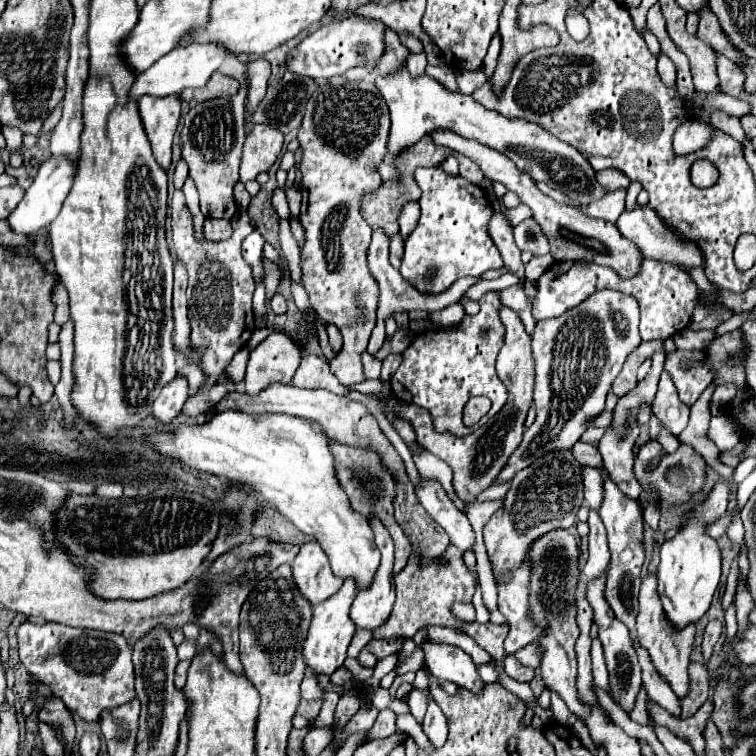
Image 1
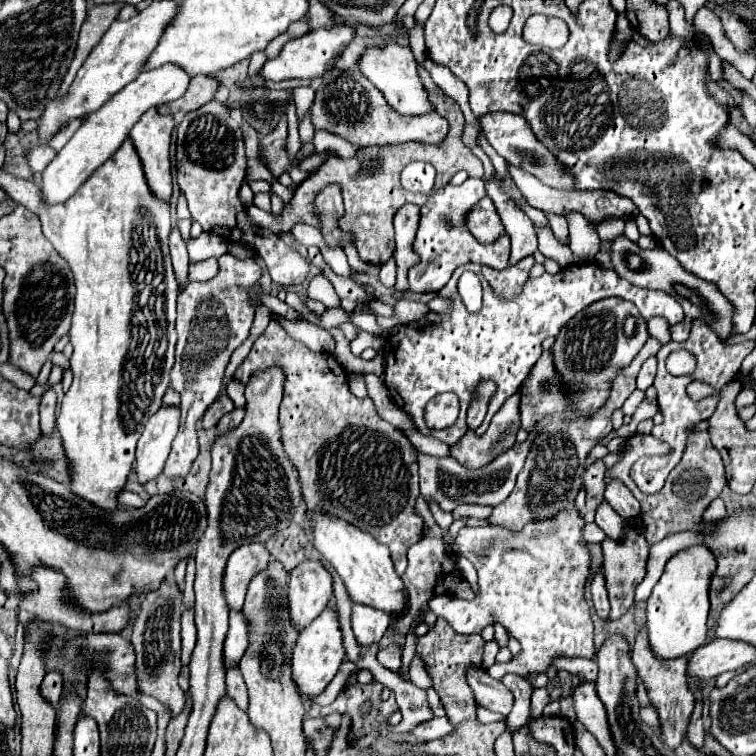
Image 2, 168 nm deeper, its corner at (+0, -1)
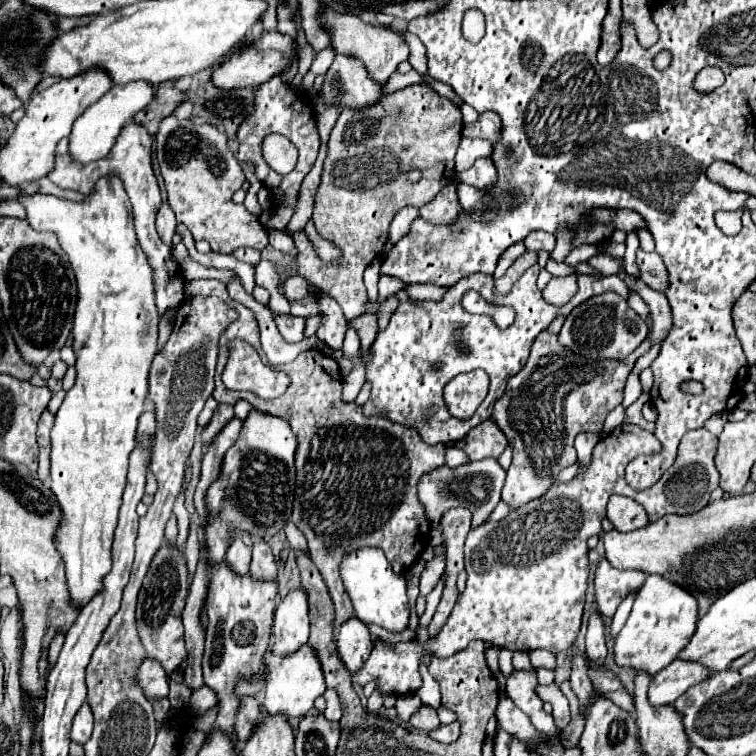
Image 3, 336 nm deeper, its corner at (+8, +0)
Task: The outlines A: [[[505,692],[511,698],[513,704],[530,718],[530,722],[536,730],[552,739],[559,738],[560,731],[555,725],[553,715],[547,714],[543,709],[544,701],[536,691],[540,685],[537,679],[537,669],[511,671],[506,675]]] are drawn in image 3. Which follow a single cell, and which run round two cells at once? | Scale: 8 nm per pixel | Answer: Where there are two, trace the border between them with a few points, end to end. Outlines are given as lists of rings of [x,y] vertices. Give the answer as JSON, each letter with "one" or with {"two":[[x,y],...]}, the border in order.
{"A":"one"}

